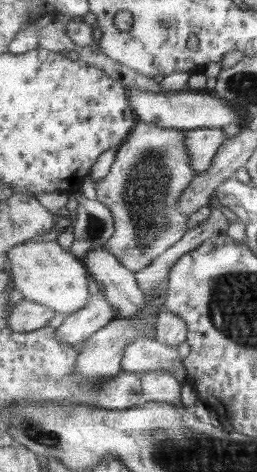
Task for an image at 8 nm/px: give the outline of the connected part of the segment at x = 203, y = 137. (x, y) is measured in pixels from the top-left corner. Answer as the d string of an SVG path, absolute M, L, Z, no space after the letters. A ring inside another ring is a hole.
M198 128L186 130L185 133L185 143L191 154L190 166L197 175L201 175L212 166L218 149L226 140L225 133L220 128Z

